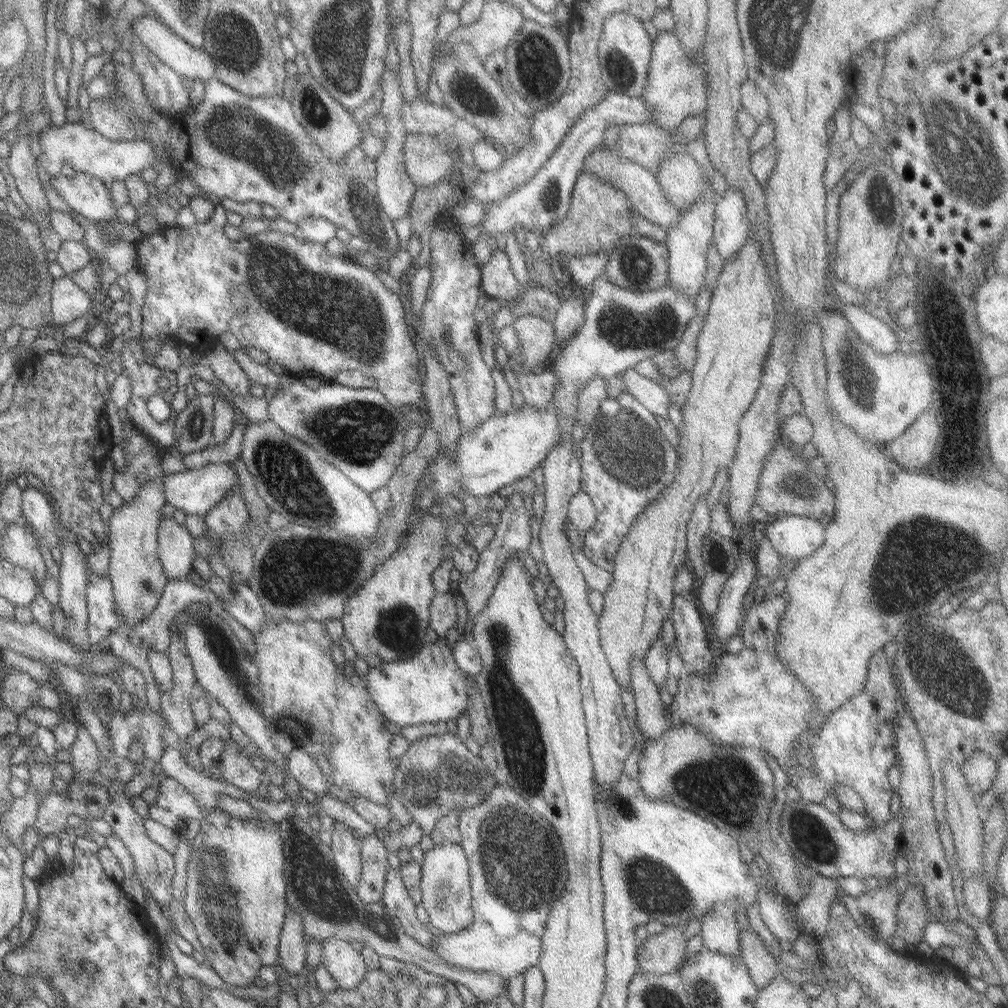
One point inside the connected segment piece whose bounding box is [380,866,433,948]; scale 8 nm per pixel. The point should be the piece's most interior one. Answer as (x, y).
(395, 899)

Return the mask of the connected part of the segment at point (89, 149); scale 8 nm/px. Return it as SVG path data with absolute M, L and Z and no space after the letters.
M66 122L62 126L49 125L35 137L35 151L37 162L48 176L55 177L60 175L63 164L70 164L74 172L81 172L86 176L93 176L111 185L115 181L123 181L130 175L138 174L145 168L152 167L154 149L149 142L143 140L113 140L104 138L93 128L88 129L78 123Z

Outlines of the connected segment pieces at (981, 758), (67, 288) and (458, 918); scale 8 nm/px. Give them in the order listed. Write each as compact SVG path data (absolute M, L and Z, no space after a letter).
M977 750L961 766L967 785L976 796L983 795L993 784L997 775L997 761L989 754Z
M69 276L55 279L51 288L51 320L65 325L95 307L93 296L84 292Z
M441 842L424 854L421 865L420 892L422 907L430 917L428 925L432 925L441 934L454 934L464 930L473 919L471 909L471 881L468 859L460 844Z

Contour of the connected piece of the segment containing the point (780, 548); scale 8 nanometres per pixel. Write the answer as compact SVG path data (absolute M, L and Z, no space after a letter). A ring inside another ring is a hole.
M780 515L766 527L762 537L772 543L782 559L798 562L824 542L825 527L815 518Z

